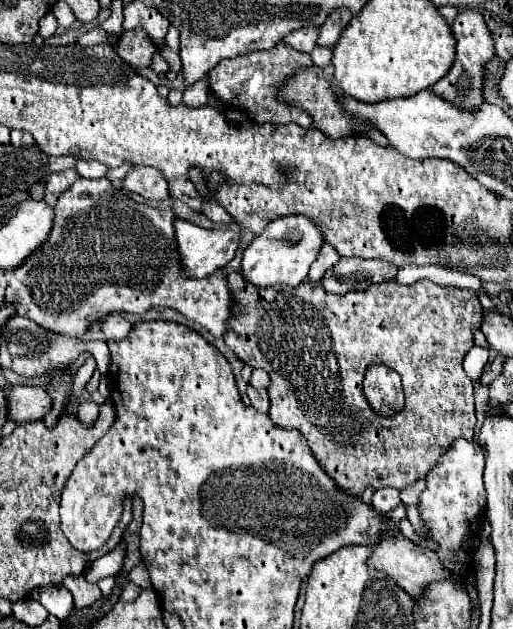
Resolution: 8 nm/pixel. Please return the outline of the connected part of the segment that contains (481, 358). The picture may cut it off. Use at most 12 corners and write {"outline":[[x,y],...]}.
{"outline":[[474,346],[464,356],[464,372],[478,380],[488,362],[488,348]]}

